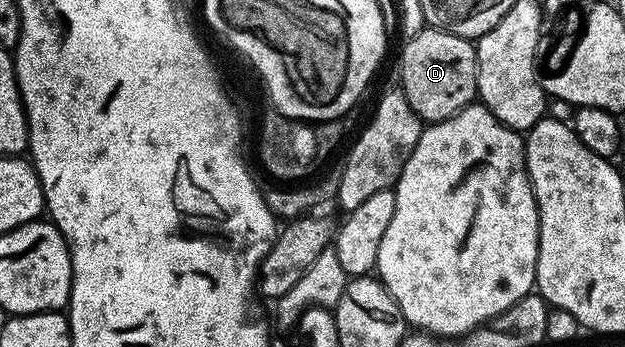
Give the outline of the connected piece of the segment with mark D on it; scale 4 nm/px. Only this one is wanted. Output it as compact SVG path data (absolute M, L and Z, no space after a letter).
M424 27L416 37L406 38L405 44L403 58L399 61L399 77L403 80L401 91L409 99L409 107L413 107L423 122L449 119L476 100L477 59L475 45L468 38Z

